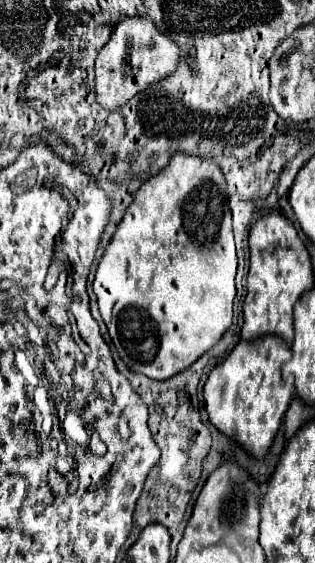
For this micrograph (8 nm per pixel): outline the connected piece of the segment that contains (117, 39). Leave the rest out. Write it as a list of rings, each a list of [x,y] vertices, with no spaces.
[[[126,18],[116,26],[108,44],[96,58],[96,96],[108,110],[122,108],[132,96],[150,84],[170,76],[180,60],[180,48],[164,36],[150,18]]]

